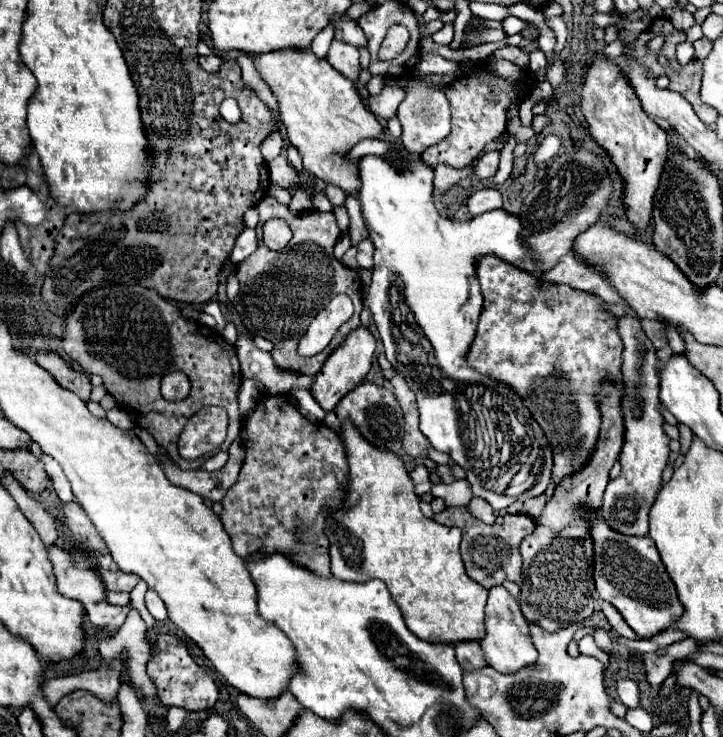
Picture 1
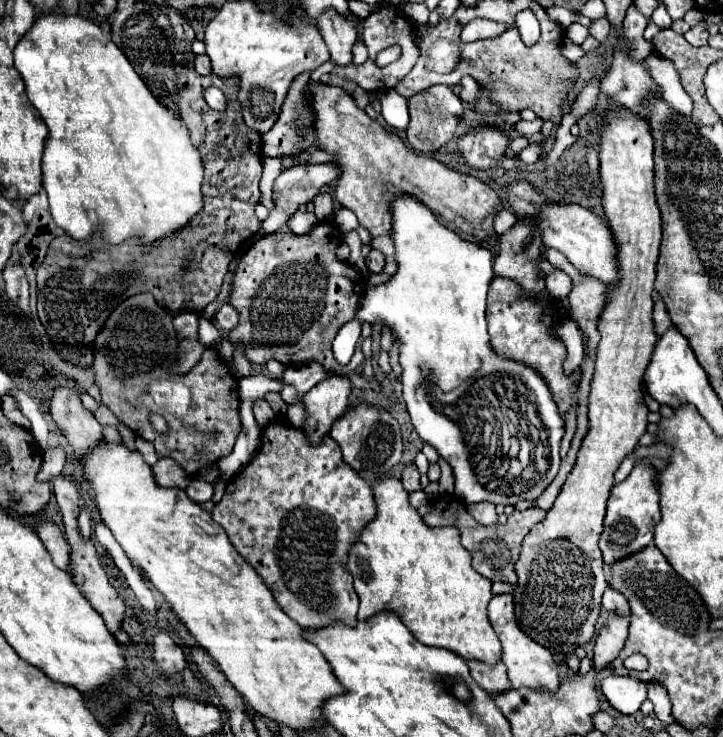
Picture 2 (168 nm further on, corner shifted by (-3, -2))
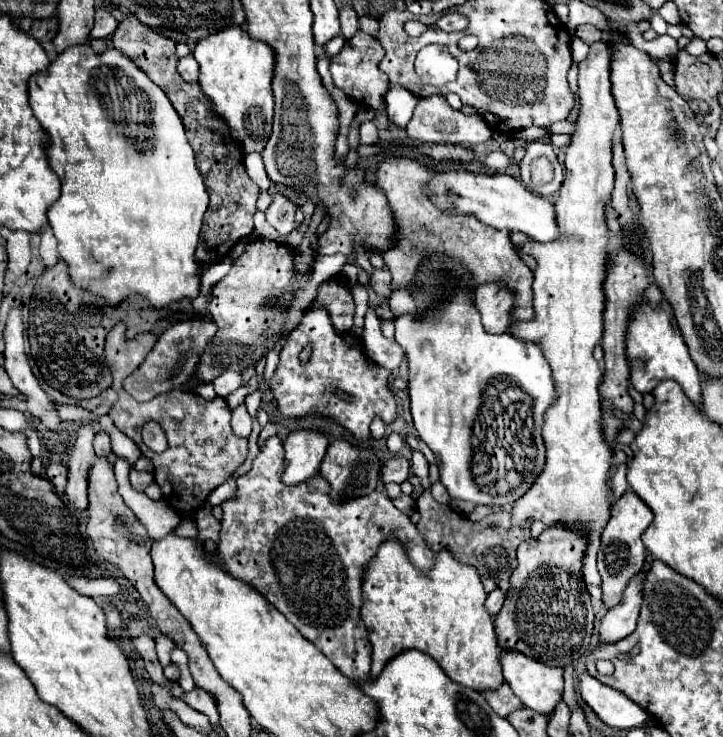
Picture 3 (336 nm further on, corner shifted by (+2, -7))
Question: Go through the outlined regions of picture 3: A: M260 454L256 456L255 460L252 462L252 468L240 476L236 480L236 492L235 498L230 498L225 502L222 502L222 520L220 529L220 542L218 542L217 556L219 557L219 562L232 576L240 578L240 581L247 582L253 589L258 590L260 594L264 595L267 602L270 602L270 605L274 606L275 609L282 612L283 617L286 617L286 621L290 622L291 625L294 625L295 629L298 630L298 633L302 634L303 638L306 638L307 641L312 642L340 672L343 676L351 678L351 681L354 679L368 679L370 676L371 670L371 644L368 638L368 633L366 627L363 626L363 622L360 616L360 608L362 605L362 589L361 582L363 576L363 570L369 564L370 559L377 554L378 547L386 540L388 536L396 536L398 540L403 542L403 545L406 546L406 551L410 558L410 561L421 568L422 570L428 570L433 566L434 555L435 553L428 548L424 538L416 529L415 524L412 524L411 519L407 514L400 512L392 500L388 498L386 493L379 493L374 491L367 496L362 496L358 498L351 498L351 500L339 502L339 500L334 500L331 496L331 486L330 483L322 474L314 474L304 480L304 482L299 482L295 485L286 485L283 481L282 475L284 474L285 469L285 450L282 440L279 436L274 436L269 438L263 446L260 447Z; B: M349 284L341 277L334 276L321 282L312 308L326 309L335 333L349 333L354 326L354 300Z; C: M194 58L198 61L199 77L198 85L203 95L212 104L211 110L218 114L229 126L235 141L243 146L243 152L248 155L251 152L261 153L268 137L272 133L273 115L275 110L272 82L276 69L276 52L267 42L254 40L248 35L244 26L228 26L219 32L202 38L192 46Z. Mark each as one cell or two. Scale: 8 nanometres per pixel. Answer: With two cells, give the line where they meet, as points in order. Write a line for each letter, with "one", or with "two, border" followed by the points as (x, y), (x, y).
A: one
B: one
C: one

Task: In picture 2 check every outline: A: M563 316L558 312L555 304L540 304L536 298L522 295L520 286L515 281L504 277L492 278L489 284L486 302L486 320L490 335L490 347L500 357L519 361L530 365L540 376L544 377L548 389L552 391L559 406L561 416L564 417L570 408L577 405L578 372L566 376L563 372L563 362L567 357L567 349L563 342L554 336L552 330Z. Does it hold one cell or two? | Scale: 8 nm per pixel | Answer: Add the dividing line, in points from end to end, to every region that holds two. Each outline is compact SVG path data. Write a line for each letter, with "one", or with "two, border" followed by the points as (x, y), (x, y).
A: one

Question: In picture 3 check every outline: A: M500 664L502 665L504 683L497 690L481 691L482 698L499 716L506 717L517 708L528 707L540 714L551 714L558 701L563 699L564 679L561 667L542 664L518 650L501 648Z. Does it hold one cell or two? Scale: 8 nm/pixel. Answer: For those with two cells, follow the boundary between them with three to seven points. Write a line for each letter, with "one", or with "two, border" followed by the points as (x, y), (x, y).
A: two, border (504, 680), (513, 693), (523, 706)

